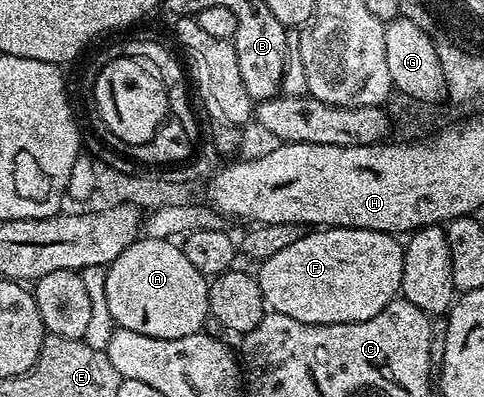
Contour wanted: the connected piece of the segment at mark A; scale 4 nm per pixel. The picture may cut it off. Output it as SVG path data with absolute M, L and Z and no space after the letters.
M137 238L106 268L106 306L110 310L113 325L149 338L176 339L199 333L203 320L209 314L209 287L209 281L198 270L194 270L194 265L186 258L183 247L171 239Z

